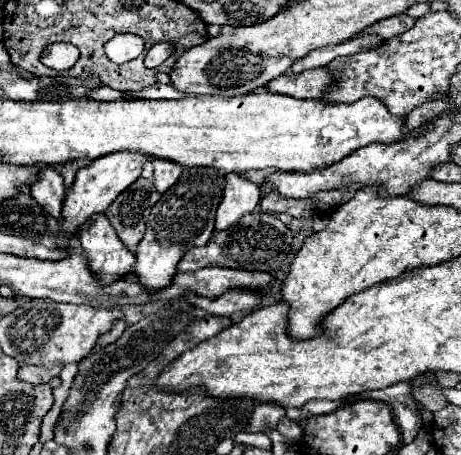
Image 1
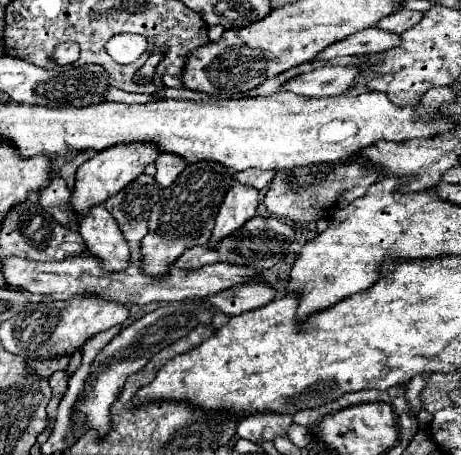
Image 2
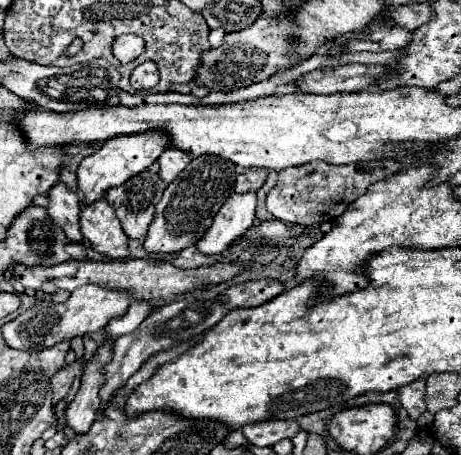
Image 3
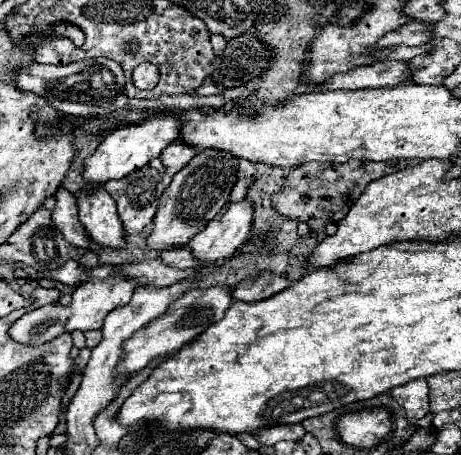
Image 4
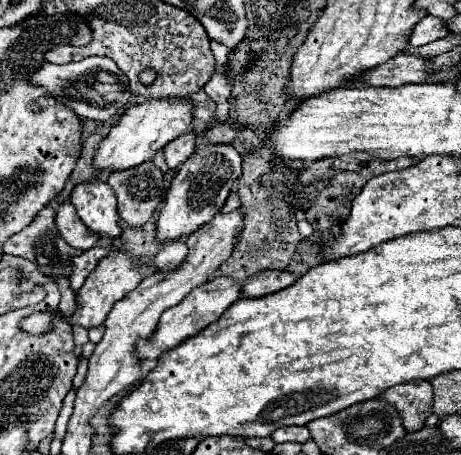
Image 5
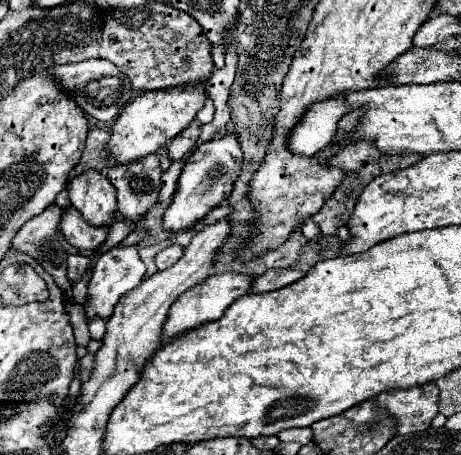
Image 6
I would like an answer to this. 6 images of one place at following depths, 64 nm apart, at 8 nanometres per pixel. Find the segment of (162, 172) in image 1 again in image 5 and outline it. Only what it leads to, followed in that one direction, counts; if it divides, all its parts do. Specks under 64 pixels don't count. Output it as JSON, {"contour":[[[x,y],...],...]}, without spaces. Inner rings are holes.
{"contour":[[[186,132],[184,136],[172,140],[170,144],[166,144],[164,148],[164,158],[166,158],[166,164],[170,170],[178,170],[194,152],[194,142],[196,142],[196,134],[192,132]]]}

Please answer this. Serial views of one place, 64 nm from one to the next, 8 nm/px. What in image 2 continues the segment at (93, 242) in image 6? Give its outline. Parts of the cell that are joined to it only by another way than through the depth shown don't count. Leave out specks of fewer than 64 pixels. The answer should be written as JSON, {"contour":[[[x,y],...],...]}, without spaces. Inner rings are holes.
{"contour":[[[52,172],[52,178],[50,178],[50,184],[42,190],[38,190],[38,198],[40,198],[40,206],[52,216],[56,218],[62,226],[68,226],[74,228],[78,224],[78,218],[76,214],[72,212],[70,208],[70,190],[66,186],[66,182]]]}

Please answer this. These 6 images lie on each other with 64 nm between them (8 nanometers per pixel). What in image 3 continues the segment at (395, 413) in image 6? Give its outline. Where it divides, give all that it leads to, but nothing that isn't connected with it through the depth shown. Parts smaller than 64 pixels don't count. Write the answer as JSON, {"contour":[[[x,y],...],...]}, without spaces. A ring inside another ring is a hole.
{"contour":[[[418,378],[418,380],[406,384],[404,388],[398,390],[400,392],[400,404],[408,410],[408,416],[412,420],[416,420],[426,410],[424,388],[426,388],[426,380],[424,378]]]}

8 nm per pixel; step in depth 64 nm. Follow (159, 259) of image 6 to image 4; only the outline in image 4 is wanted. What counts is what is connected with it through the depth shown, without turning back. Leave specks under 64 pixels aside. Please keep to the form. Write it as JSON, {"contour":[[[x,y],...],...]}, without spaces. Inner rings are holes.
{"contour":[[[184,246],[184,248],[170,248],[168,252],[162,252],[160,258],[162,258],[164,264],[168,264],[172,268],[194,268],[196,264],[200,264],[192,256],[192,252],[190,252],[188,246]]]}

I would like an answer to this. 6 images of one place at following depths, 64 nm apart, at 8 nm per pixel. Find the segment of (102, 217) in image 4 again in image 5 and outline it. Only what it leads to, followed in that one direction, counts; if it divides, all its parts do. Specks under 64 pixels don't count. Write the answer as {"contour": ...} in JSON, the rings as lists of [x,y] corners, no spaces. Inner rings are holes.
{"contour":[[[102,180],[78,184],[70,196],[82,222],[100,238],[118,238],[122,234],[120,216],[116,210],[116,196]]]}

